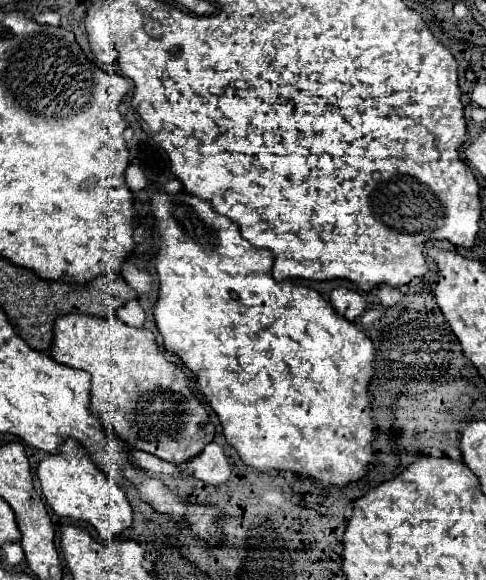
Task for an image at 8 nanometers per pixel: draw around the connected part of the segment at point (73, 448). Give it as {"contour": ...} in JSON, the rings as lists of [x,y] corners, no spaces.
{"contour":[[[67,439],[59,447],[59,453],[47,455],[37,467],[37,477],[49,507],[59,519],[85,521],[97,529],[104,541],[117,539],[123,531],[131,527],[133,511],[125,499],[123,489],[117,487],[89,457],[85,457],[75,439]]]}

